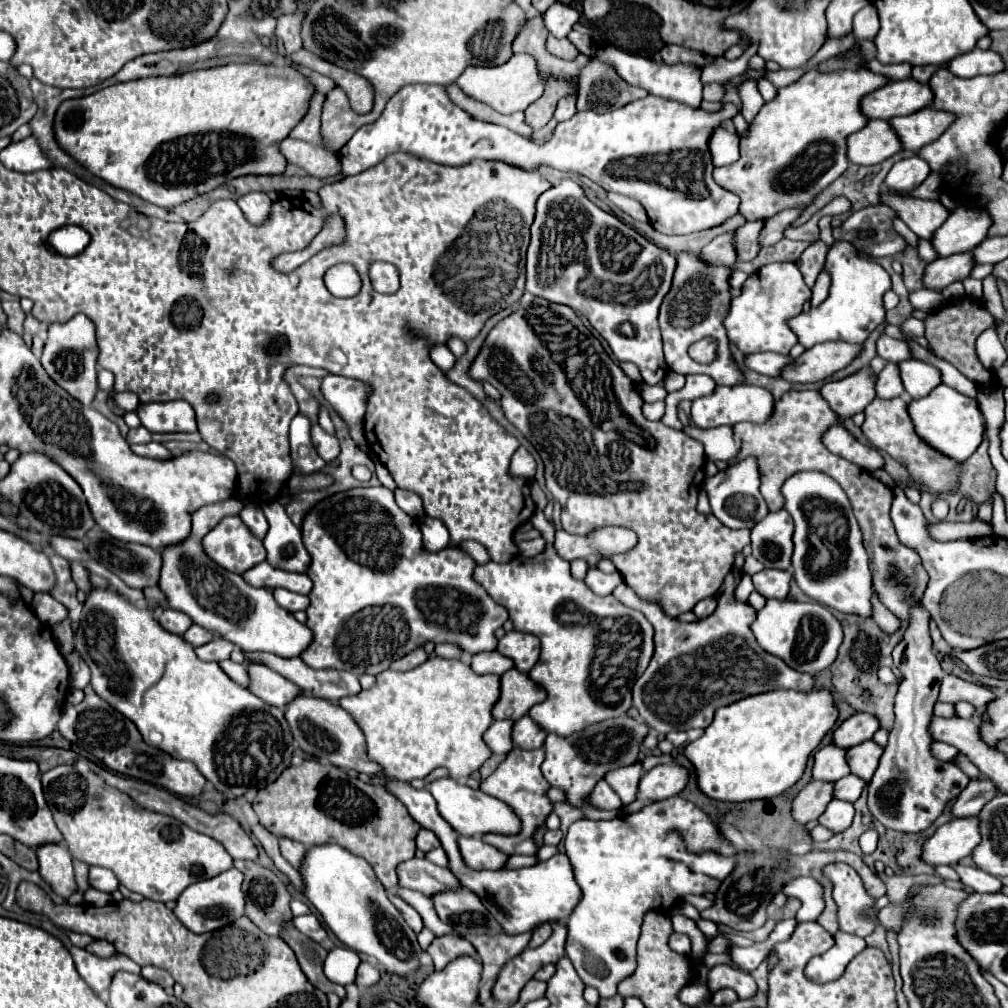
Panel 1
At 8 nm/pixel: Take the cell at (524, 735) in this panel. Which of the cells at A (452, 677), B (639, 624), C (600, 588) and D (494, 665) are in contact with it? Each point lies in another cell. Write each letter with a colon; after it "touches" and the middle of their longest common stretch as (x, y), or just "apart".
A: apart
B: touches (537, 723)
C: apart
D: apart

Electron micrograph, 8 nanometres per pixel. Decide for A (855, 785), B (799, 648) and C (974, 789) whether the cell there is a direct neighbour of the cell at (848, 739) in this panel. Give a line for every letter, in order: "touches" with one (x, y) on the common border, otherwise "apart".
A: apart
B: apart
C: apart

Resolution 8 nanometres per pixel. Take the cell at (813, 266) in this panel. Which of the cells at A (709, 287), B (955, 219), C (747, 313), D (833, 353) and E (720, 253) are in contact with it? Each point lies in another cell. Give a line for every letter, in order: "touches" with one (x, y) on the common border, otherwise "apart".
A: apart
B: apart
C: touches (802, 277)
D: apart
E: apart

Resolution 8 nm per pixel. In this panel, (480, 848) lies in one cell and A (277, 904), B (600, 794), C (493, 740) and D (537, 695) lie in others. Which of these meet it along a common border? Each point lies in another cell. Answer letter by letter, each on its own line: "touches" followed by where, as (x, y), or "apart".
A: apart
B: apart
C: apart
D: apart

